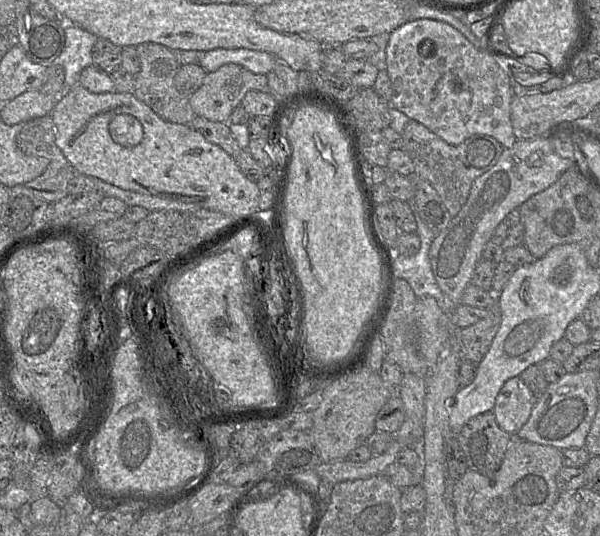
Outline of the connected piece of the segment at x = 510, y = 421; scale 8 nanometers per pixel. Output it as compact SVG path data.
M520 376L508 379L500 389L493 413L498 425L516 436L530 417L537 398Z

